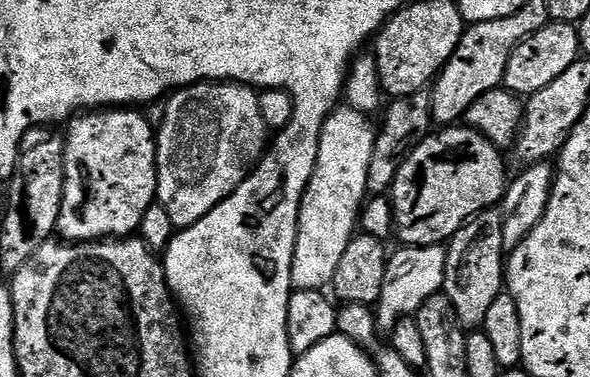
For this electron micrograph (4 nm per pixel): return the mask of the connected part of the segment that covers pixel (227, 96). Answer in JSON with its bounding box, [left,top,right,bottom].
[156,82,268,228]

